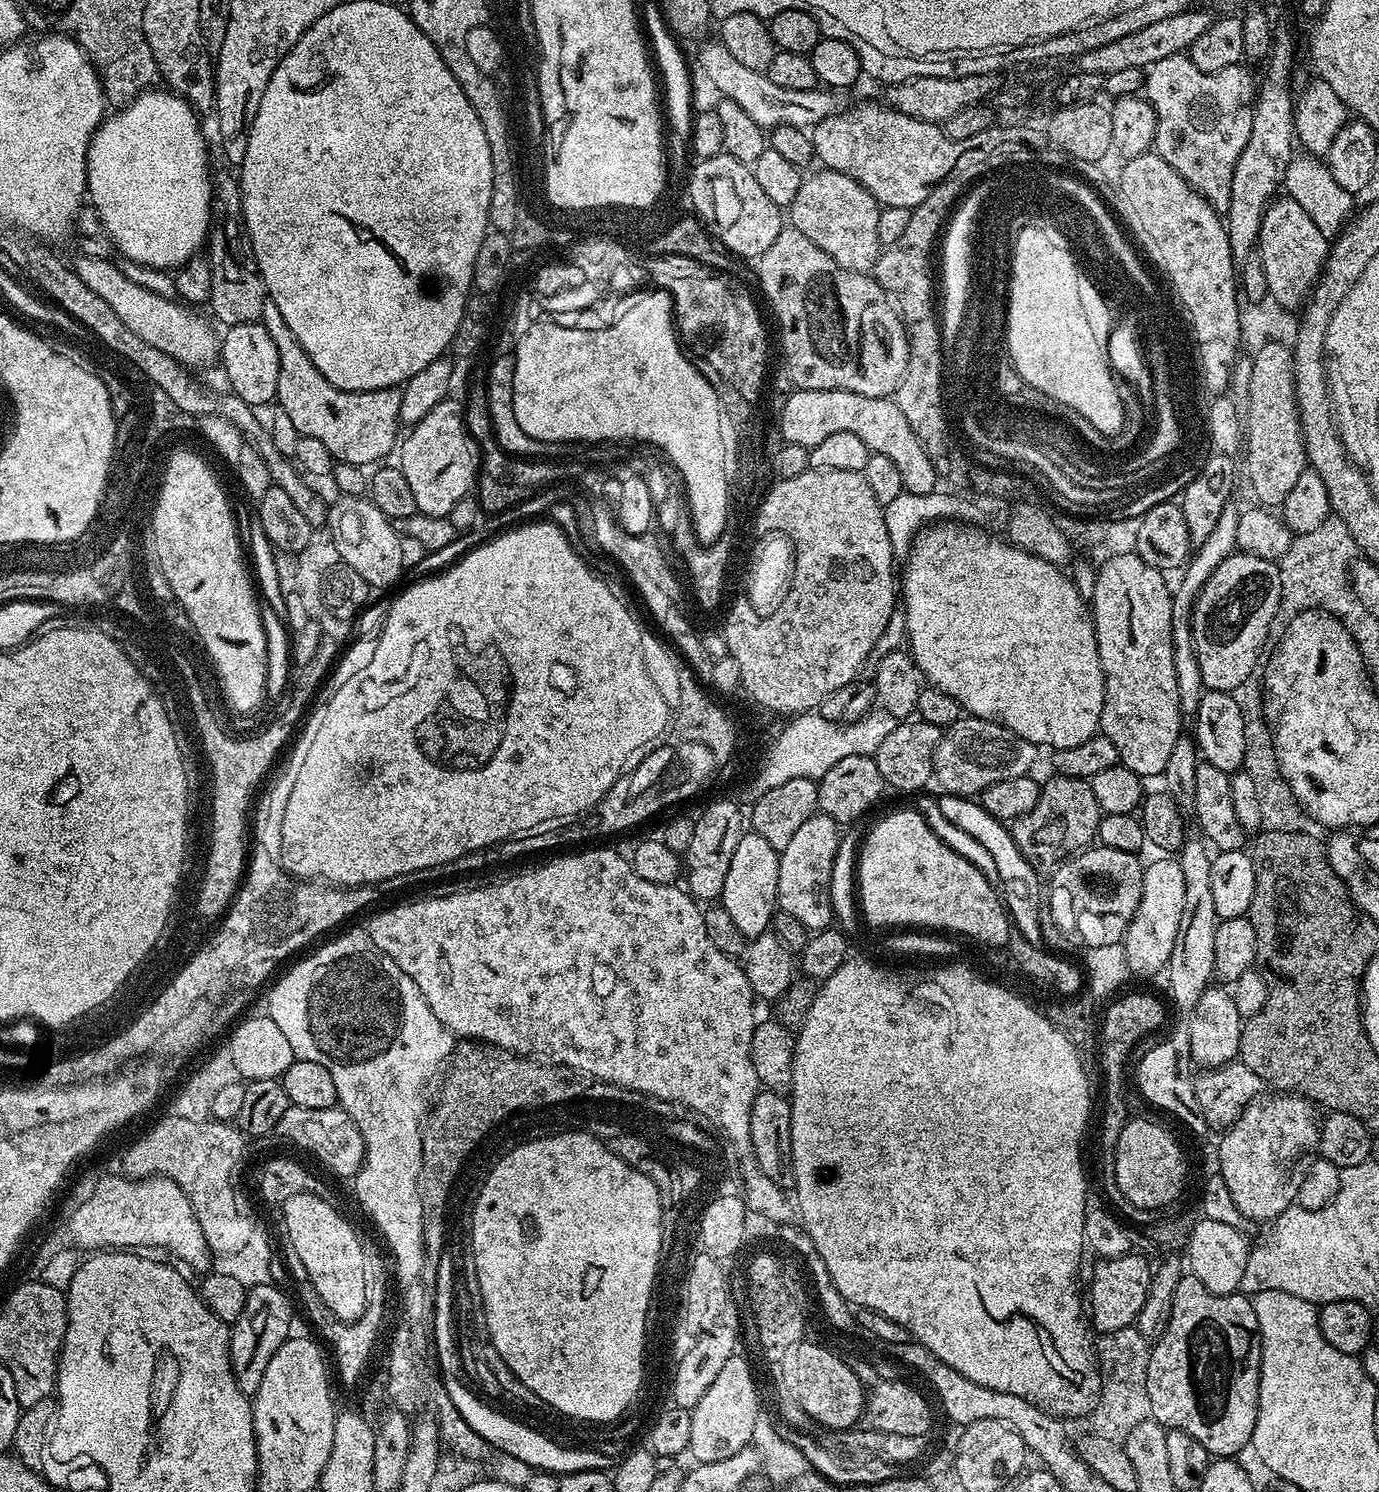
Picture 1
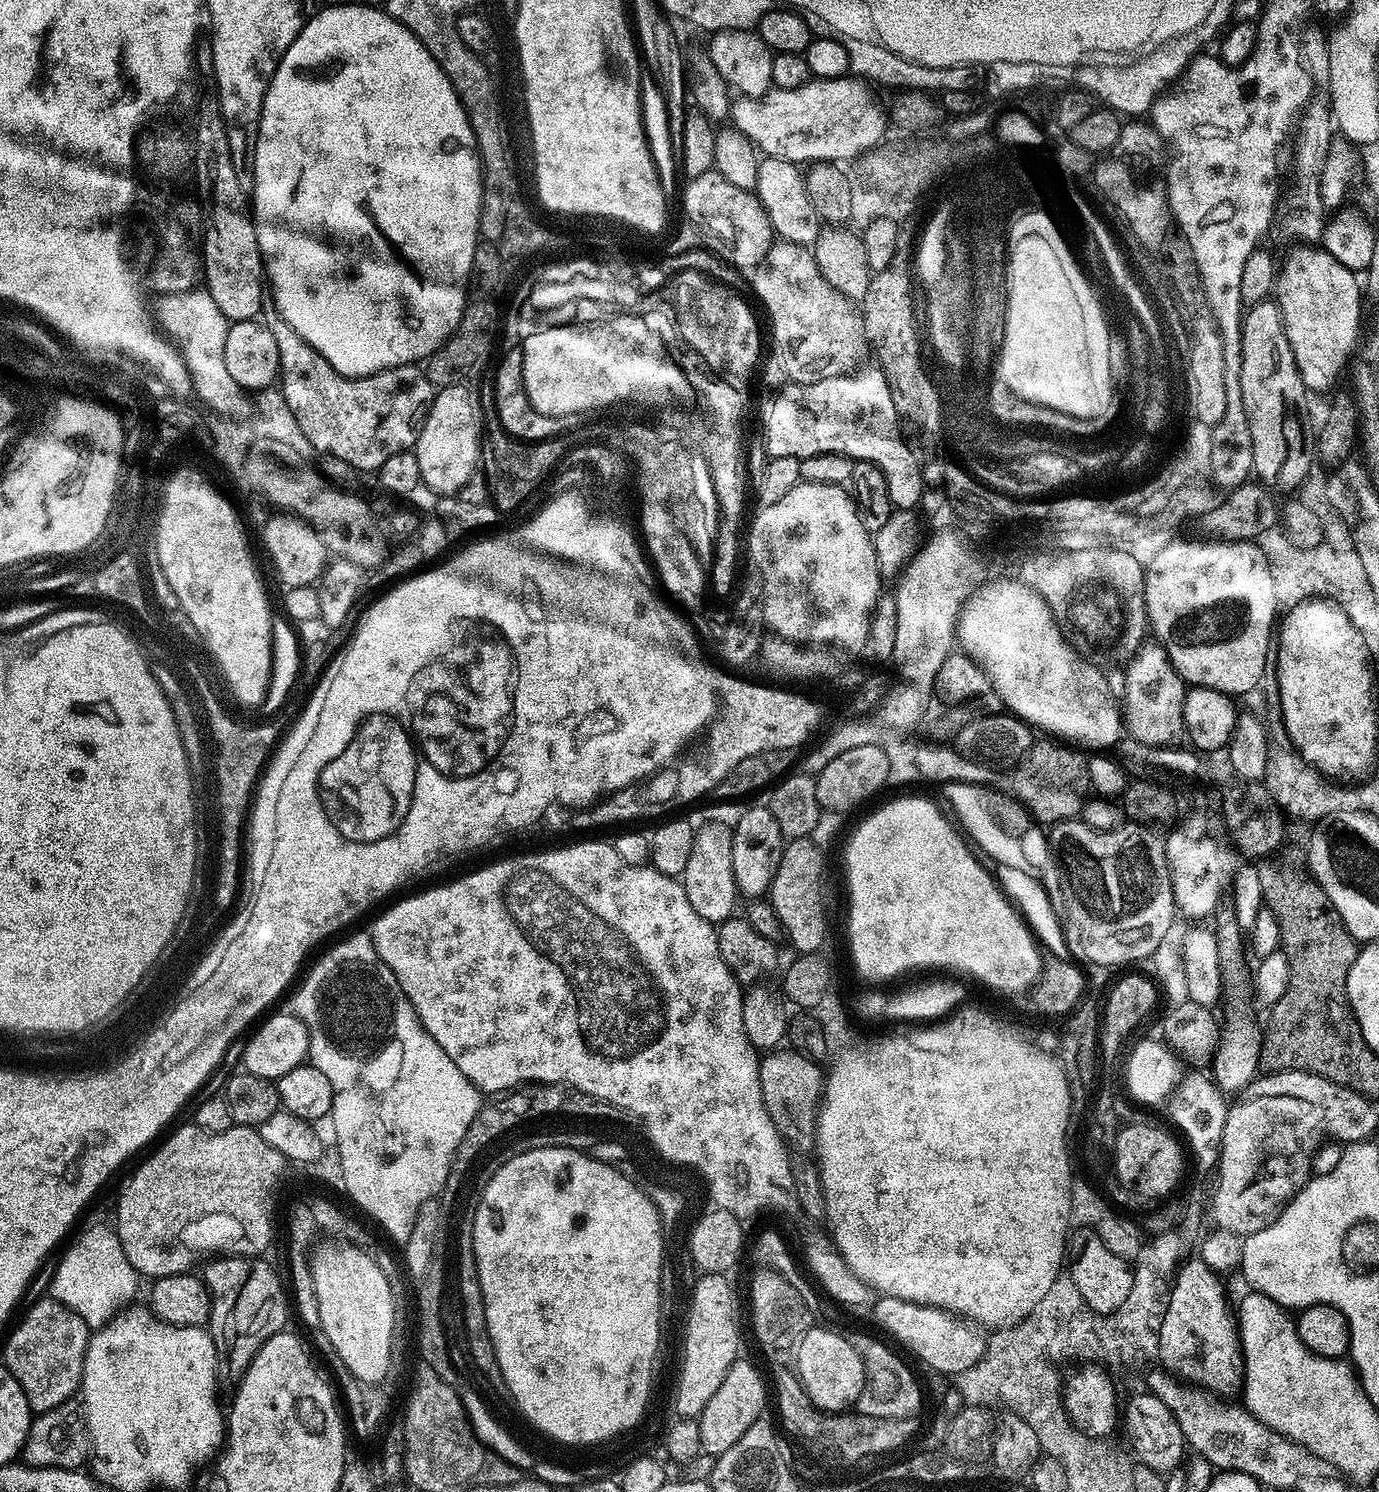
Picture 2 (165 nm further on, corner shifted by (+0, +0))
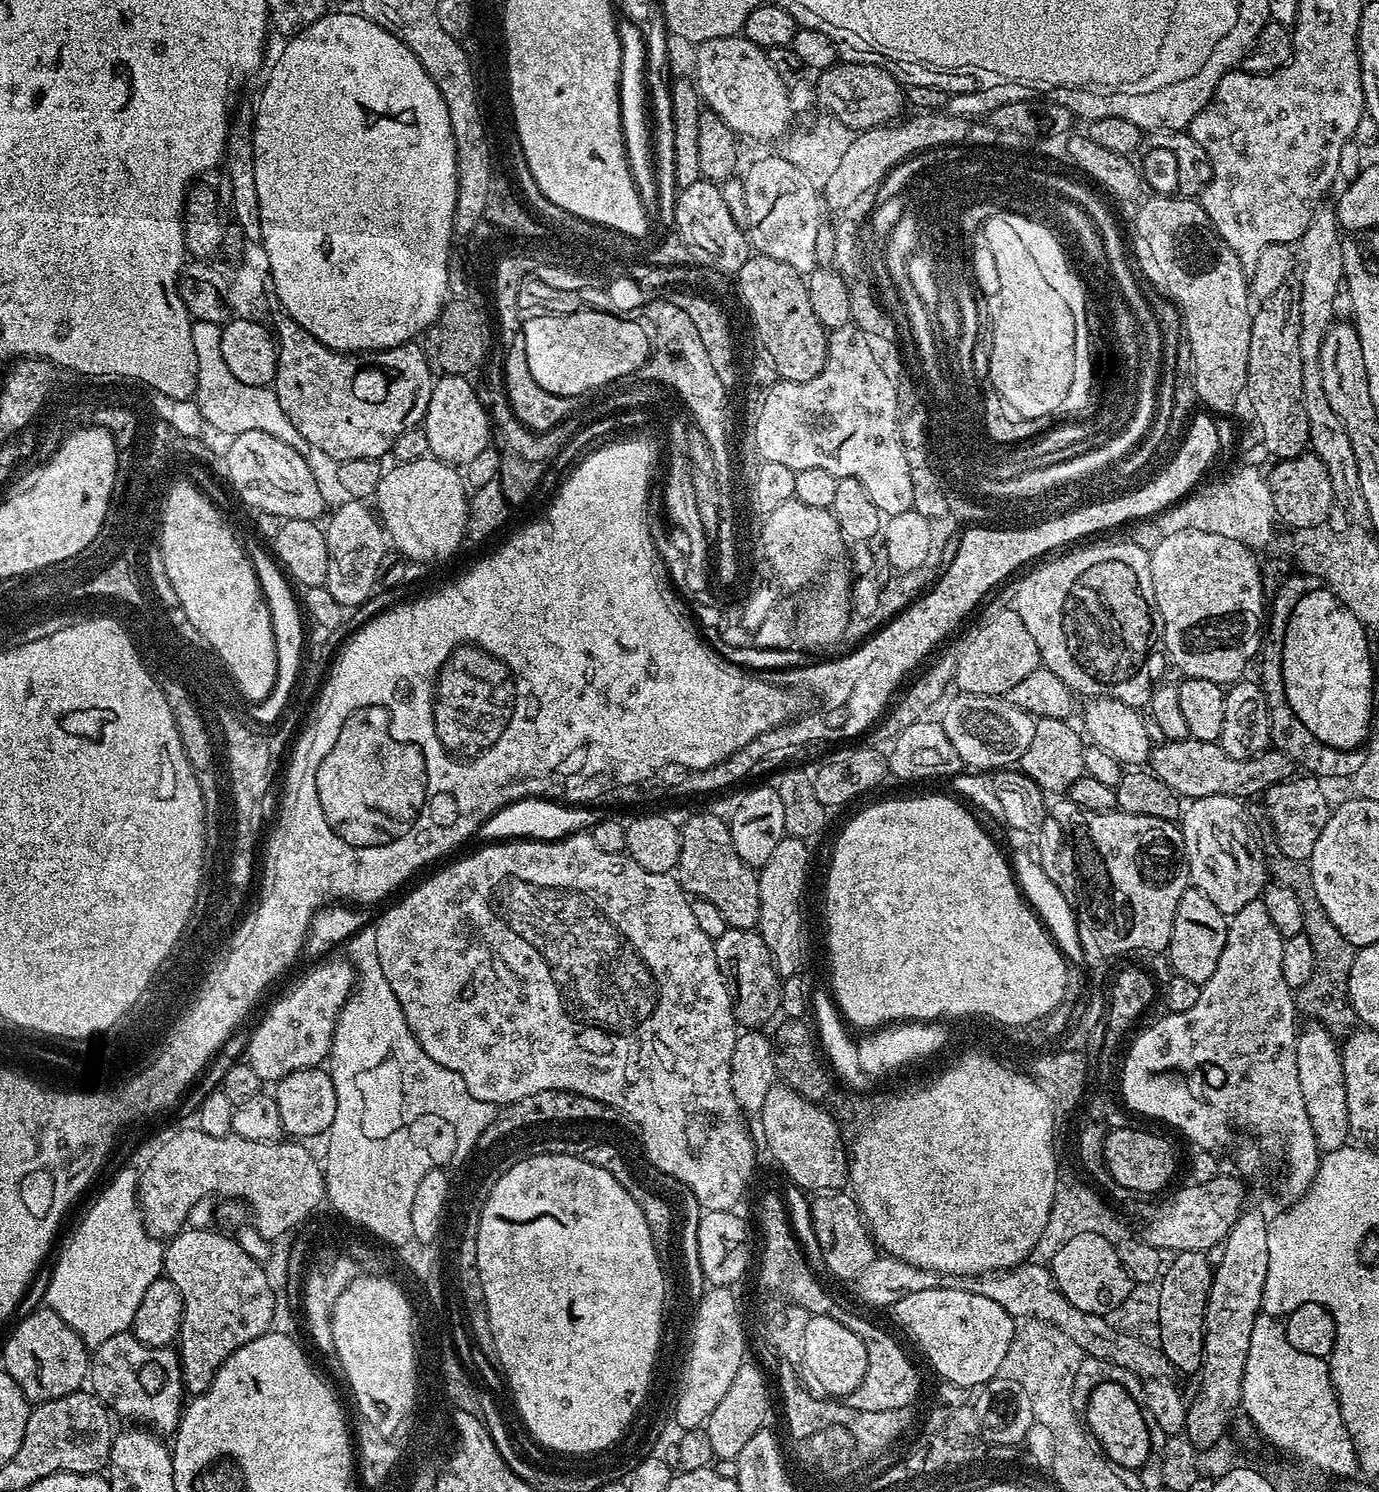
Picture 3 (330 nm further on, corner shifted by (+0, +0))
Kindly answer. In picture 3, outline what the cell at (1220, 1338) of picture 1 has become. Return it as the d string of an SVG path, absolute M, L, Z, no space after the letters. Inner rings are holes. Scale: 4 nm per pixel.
M1177 1252L1171 1258L1172 1265L1163 1269L1158 1280L1160 1301L1158 1302L1158 1327L1161 1336L1158 1347L1177 1369L1199 1369L1203 1354L1204 1311L1208 1291L1211 1288L1213 1265L1201 1252Z

